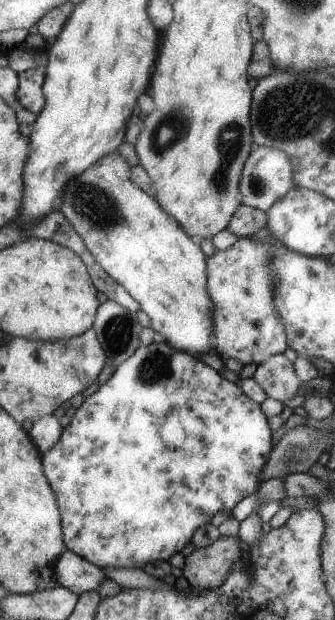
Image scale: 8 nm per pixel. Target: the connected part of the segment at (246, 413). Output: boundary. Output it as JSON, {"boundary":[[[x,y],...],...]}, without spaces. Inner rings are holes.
{"boundary":[[[161,339],[150,346],[141,345],[128,360],[115,369],[114,374],[102,386],[96,387],[88,394],[77,408],[74,417],[65,421],[58,443],[48,452],[41,454],[42,470],[56,496],[66,550],[72,550],[80,558],[103,570],[143,569],[150,562],[169,562],[170,558],[180,554],[186,545],[191,544],[196,530],[210,523],[218,512],[231,514],[236,504],[258,492],[259,476],[268,464],[272,450],[273,432],[260,405],[244,394],[239,383],[225,380],[220,372],[202,362],[197,356],[180,352]]]}

